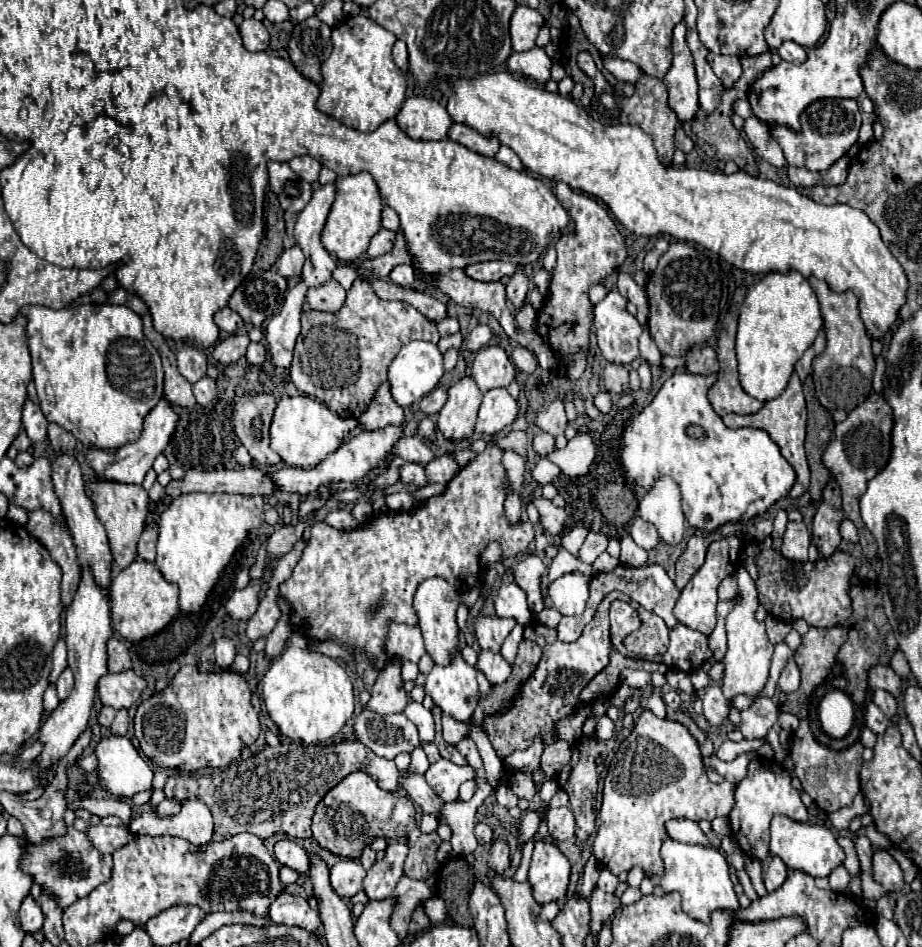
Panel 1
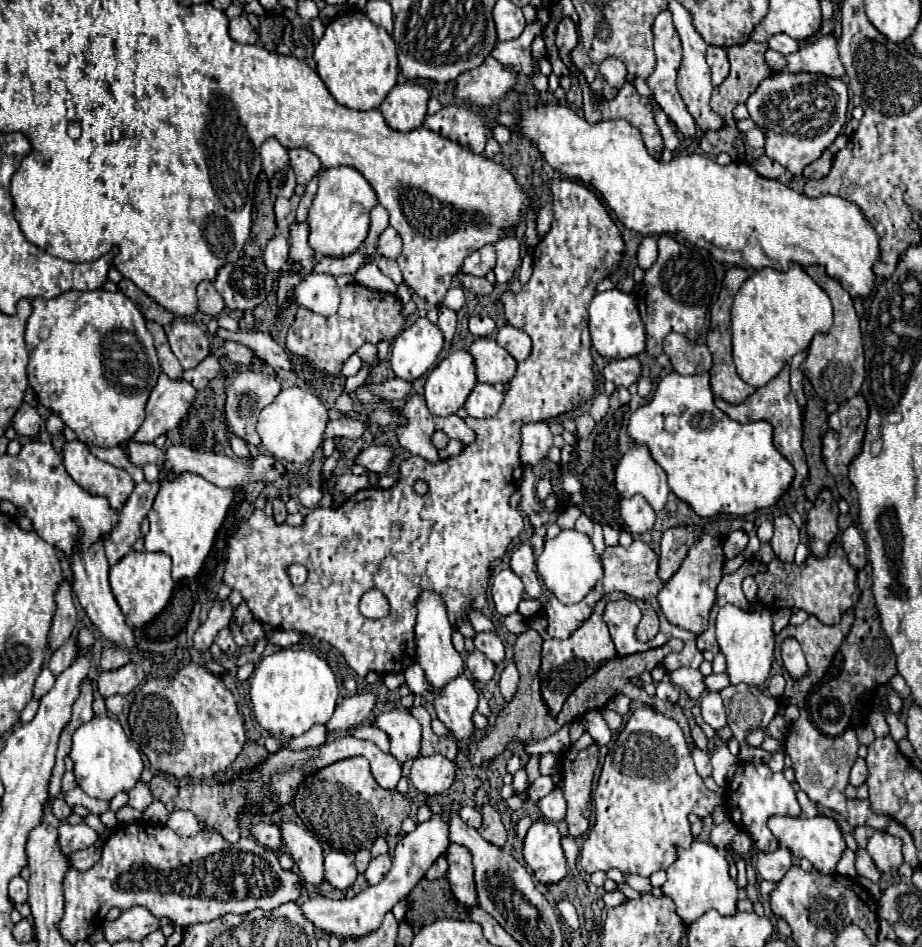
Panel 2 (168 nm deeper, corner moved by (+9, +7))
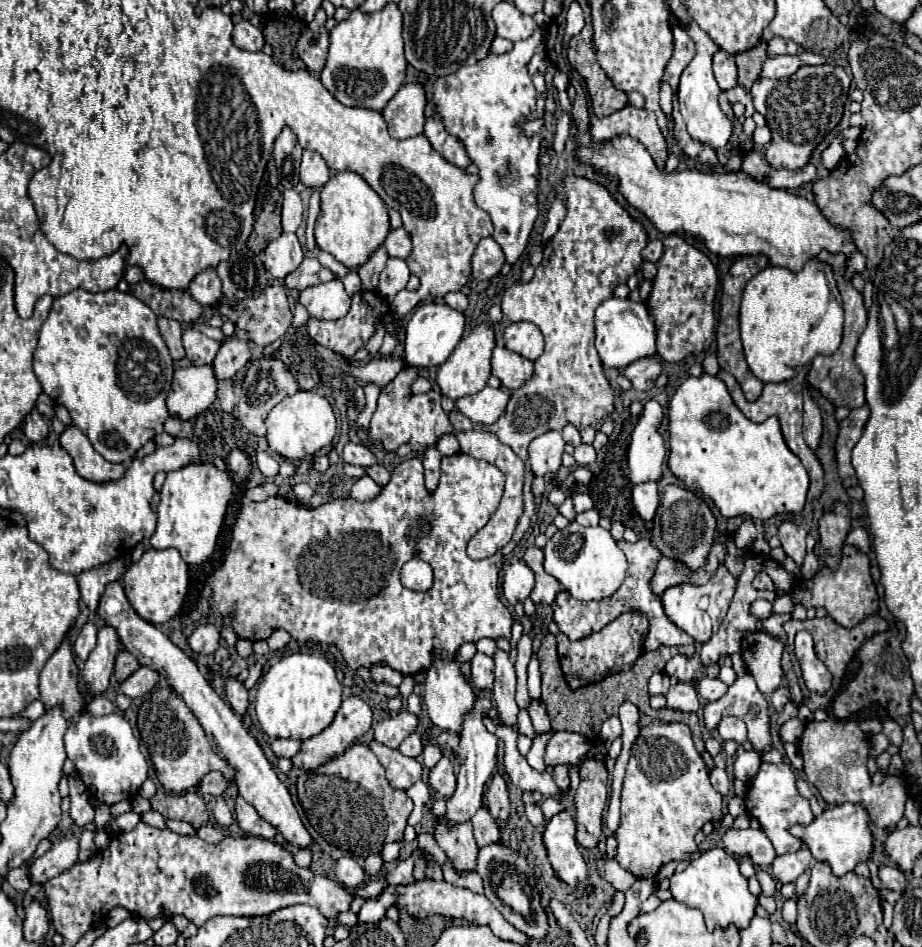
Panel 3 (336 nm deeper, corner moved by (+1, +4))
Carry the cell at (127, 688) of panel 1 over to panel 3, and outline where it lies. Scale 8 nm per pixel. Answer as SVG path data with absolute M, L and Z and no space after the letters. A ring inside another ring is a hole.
M139 667L131 677L127 677L121 685L119 685L119 693L131 697L131 699L137 699L137 697L143 697L147 695L155 683L159 681L159 673L149 669L149 667Z

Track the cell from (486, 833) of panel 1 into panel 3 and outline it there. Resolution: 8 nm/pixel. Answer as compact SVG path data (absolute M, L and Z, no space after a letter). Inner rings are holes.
M481 807L473 819L471 819L471 825L473 825L473 833L475 833L475 841L479 847L483 845L489 845L489 843L497 843L501 839L501 833L499 833L499 827L495 825L493 817L489 815L489 811L485 807Z

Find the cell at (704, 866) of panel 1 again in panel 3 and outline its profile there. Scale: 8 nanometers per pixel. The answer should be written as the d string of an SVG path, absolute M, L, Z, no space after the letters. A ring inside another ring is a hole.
M721 847L703 851L683 871L675 873L671 877L671 893L677 901L685 903L687 907L697 907L703 913L705 925L709 929L713 929L715 925L735 925L737 929L745 929L751 917L755 915L757 897L749 893L747 879L739 873L737 859Z

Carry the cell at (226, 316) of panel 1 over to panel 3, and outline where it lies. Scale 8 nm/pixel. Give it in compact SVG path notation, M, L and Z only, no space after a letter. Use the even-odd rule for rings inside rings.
M209 269L193 279L189 285L189 293L193 295L195 301L199 301L203 307L211 307L219 303L223 291L221 291L221 279L217 277L215 269Z

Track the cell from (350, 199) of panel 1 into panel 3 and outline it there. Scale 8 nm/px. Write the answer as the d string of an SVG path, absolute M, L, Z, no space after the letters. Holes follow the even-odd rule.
M353 171L335 173L331 181L321 187L321 215L315 223L315 239L321 251L331 253L345 267L357 269L385 241L387 233L387 207L361 175Z

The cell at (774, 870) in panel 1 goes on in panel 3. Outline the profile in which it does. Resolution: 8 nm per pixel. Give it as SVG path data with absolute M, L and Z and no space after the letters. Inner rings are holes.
M801 847L795 853L787 853L781 857L775 857L771 863L771 875L779 883L795 883L797 877L813 863L813 857L807 847Z

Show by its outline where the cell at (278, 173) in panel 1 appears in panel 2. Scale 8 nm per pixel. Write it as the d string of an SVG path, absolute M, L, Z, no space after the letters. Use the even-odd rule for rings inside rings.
M269 138L261 146L261 160L263 160L263 170L269 178L271 192L273 196L285 196L291 198L295 190L295 174L289 164L287 150L279 144L277 138Z

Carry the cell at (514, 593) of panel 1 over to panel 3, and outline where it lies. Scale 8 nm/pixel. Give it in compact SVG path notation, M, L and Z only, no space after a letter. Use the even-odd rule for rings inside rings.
M513 561L503 575L503 597L509 605L523 603L533 589L533 571L523 561Z

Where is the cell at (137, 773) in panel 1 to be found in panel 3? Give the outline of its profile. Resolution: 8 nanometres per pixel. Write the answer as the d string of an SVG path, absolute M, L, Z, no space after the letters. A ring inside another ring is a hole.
M85 713L77 721L71 721L65 733L65 751L93 797L107 805L129 801L149 775L147 759L139 751L139 740L135 739L131 725L115 713L105 717Z

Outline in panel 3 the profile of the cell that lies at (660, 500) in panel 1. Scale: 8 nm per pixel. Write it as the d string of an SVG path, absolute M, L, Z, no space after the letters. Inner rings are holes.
M649 399L645 403L643 415L635 425L631 435L631 445L627 451L629 463L629 481L631 485L639 483L659 483L663 477L663 461L667 455L663 435L659 433L663 409L657 401Z

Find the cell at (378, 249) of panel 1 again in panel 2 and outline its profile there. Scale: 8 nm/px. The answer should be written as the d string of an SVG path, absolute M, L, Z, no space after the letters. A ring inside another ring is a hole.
M387 228L381 238L379 238L379 256L387 256L387 258L397 258L401 254L403 242L401 236L397 234L395 228Z

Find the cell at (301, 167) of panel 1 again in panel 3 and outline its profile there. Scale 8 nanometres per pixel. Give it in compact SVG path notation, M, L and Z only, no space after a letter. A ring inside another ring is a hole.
M303 151L301 183L305 187L323 187L331 179L331 169L325 159L315 151Z

